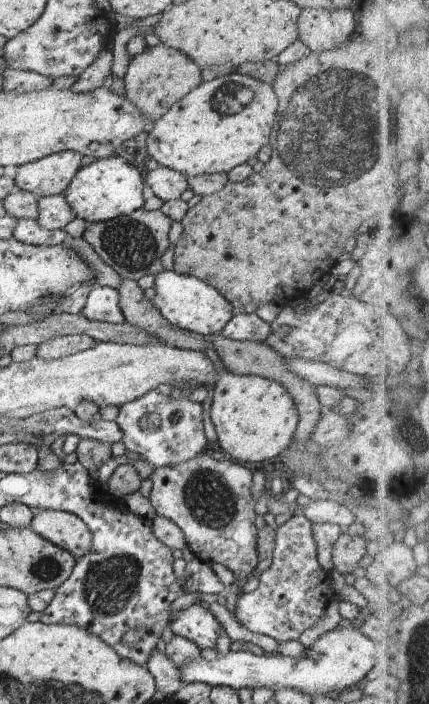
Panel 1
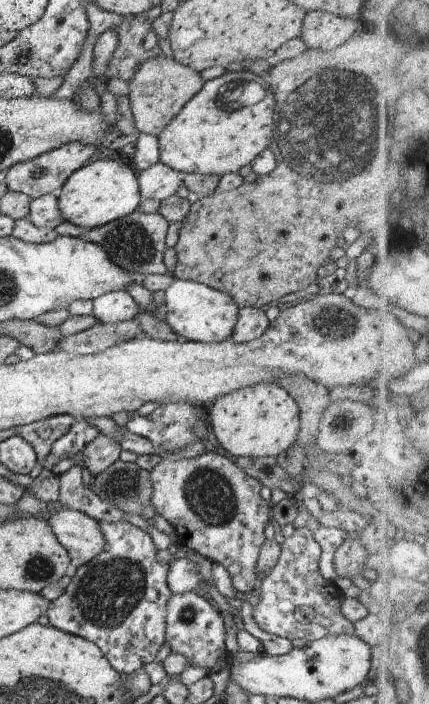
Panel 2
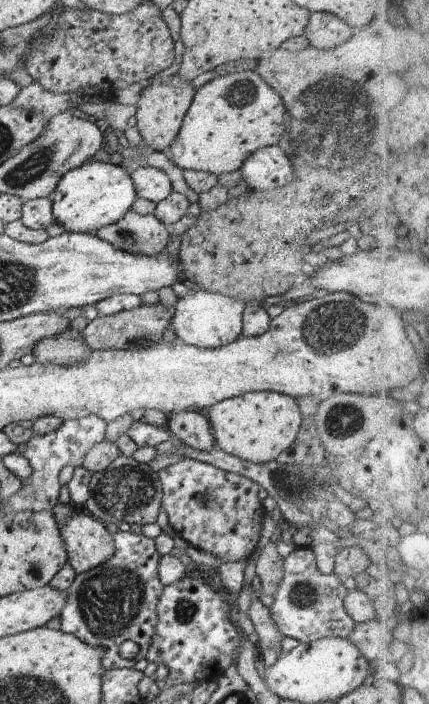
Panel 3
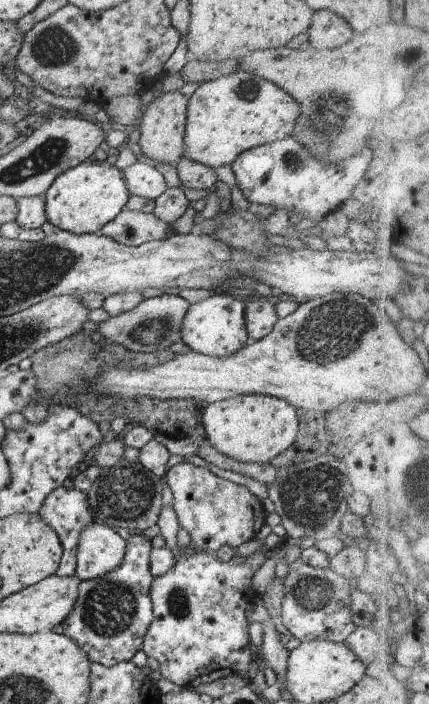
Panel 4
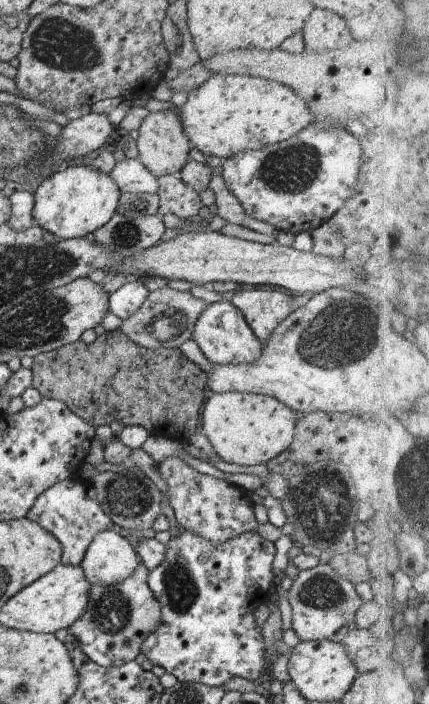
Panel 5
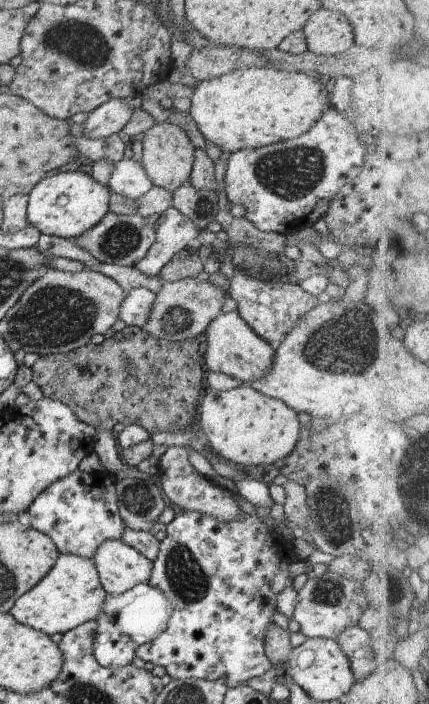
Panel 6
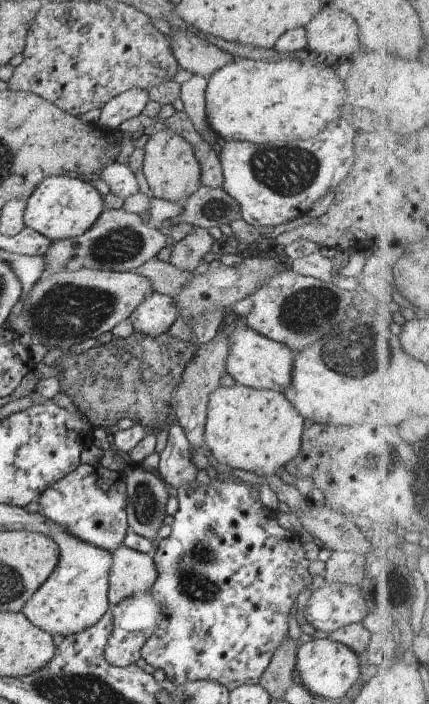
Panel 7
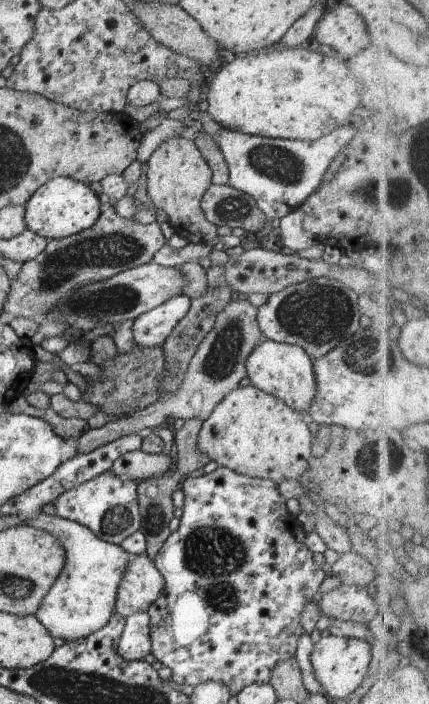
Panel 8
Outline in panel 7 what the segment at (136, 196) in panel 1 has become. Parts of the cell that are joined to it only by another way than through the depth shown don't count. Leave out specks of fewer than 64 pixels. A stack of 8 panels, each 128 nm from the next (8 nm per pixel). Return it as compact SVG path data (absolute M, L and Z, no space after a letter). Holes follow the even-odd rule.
M52 175L36 185L27 198L23 216L26 228L35 234L47 236L51 241L68 239L84 234L104 210L104 199L92 184L68 175Z

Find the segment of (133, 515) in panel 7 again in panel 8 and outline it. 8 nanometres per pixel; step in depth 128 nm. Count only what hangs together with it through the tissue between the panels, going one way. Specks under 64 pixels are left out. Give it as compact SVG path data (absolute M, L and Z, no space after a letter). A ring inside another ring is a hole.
M187 418L182 428L175 431L174 443L176 446L175 456L177 461L173 473L168 472L162 476L147 478L137 483L138 508L140 508L140 524L142 524L142 526L140 526L140 531L142 531L142 534L146 537L146 555L150 557L152 562L155 562L158 552L162 550L162 546L164 546L164 543L172 534L168 524L170 524L170 520L174 518L175 506L172 503L172 494L174 494L174 490L176 490L176 486L178 486L180 482L179 477L190 474L192 473L192 469L202 468L210 462L206 454L202 454L197 448L197 440L203 422L204 420L200 420L200 418Z

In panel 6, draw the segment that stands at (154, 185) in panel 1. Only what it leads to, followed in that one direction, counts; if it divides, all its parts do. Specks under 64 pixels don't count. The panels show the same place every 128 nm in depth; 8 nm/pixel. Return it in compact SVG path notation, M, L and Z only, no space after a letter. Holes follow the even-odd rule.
M125 158L114 163L107 185L112 193L135 200L154 187L142 165L133 159Z

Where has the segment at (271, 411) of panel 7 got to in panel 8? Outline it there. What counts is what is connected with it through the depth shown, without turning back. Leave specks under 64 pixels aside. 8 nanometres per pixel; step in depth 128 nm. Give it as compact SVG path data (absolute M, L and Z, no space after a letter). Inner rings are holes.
M237 386L228 392L203 422L198 436L197 448L206 454L210 462L234 472L251 477L272 479L280 483L284 479L298 480L308 469L308 458L312 453L312 436L303 415L292 410L283 400L268 394L256 386Z

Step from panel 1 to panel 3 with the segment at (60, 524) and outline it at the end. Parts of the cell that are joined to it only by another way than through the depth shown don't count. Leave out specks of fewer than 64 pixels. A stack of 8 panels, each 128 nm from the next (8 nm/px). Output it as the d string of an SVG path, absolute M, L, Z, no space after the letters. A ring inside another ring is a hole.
M82 509L76 516L66 522L61 536L65 542L68 560L73 566L76 574L88 572L100 564L104 564L108 558L114 556L115 536L105 527L105 522L101 517L97 517Z

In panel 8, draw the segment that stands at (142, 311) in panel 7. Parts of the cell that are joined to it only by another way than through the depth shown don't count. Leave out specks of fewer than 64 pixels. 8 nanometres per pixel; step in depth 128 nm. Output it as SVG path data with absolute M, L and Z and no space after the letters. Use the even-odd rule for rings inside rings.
M184 294L135 318L133 340L139 348L163 348L178 322L190 312L192 299Z

